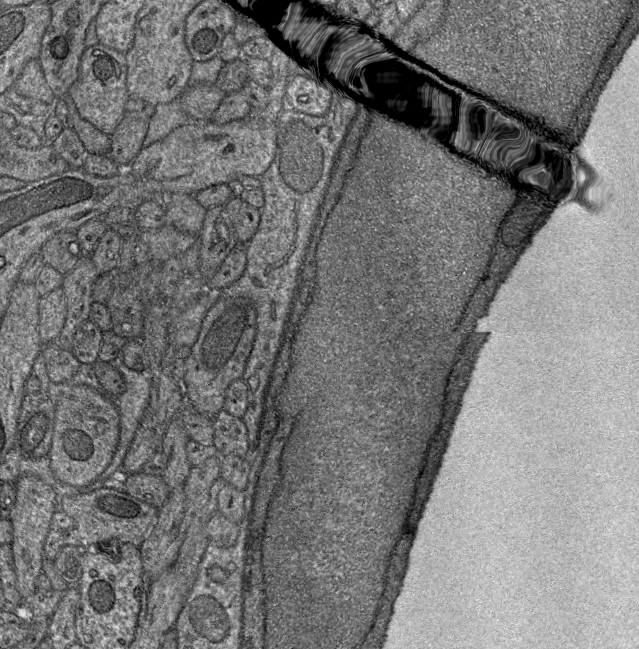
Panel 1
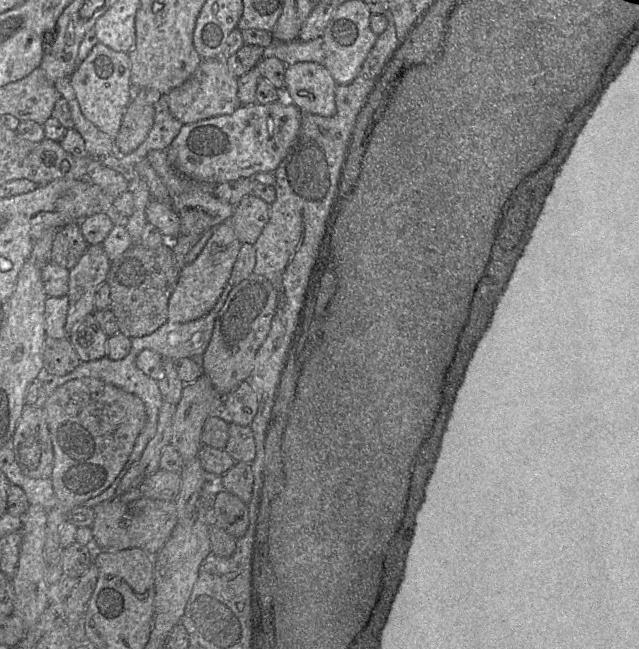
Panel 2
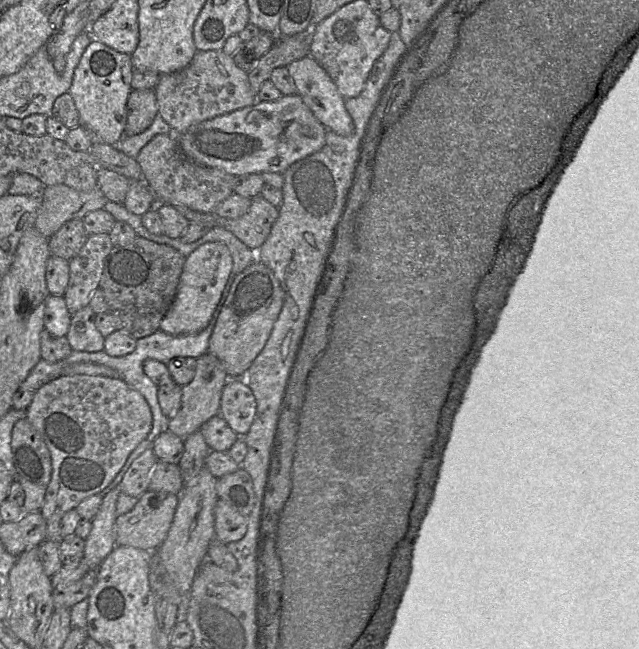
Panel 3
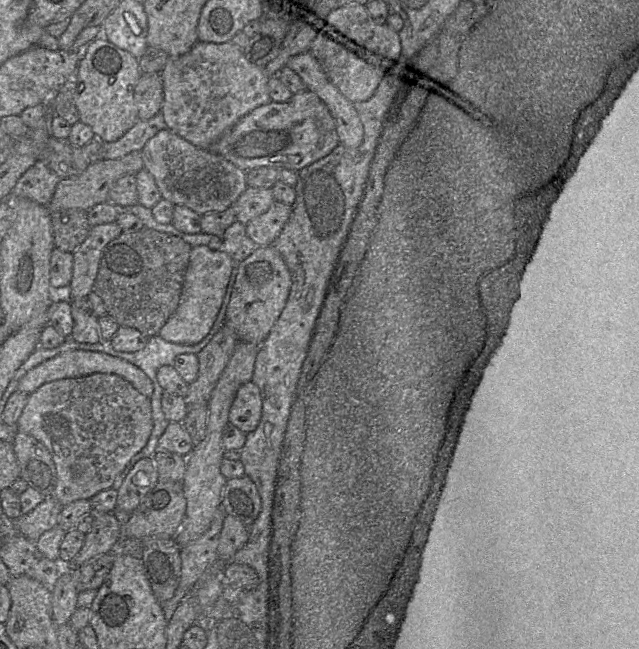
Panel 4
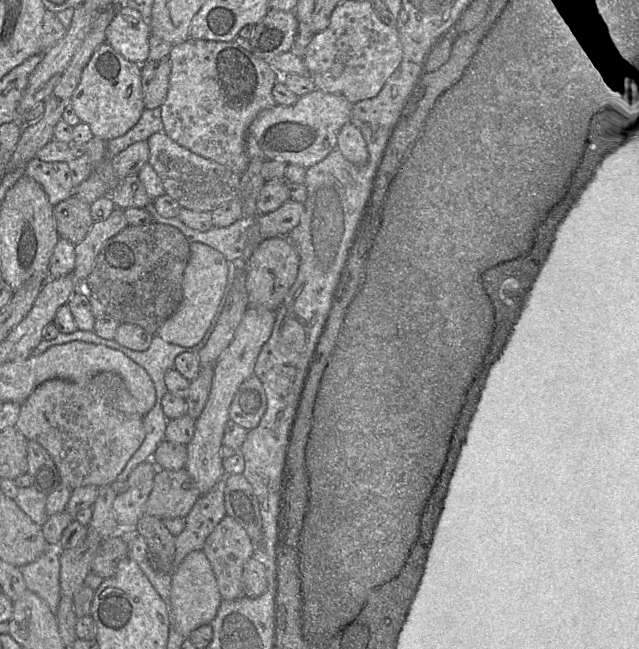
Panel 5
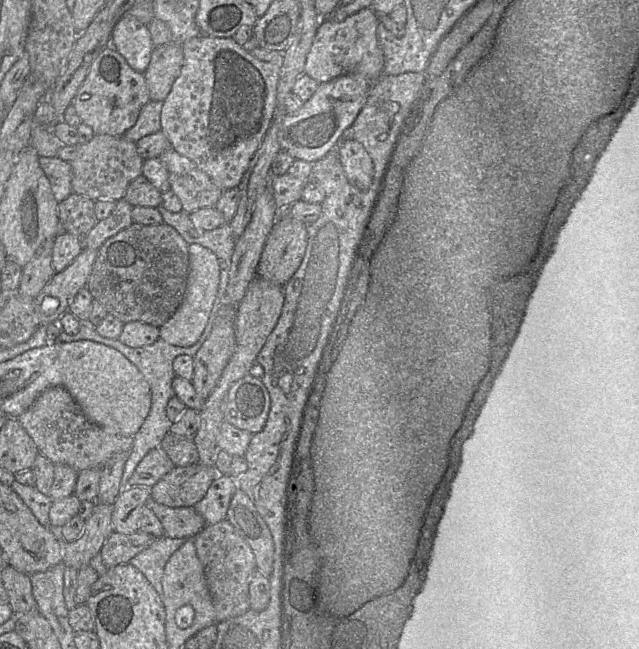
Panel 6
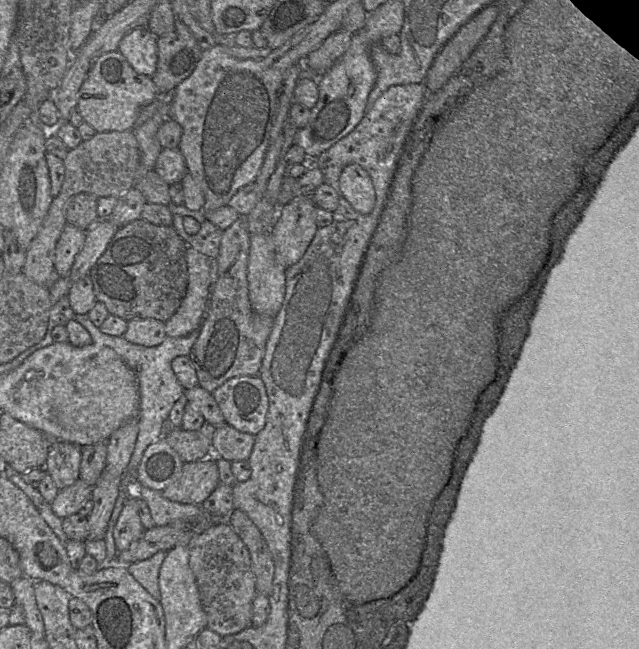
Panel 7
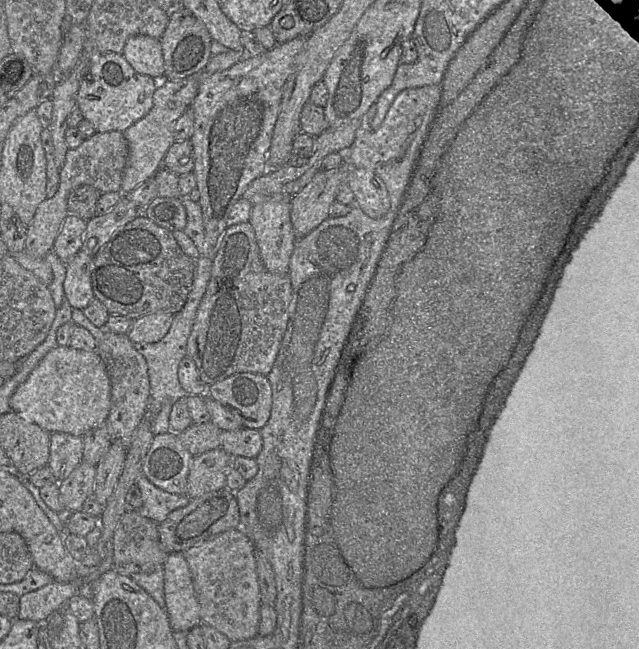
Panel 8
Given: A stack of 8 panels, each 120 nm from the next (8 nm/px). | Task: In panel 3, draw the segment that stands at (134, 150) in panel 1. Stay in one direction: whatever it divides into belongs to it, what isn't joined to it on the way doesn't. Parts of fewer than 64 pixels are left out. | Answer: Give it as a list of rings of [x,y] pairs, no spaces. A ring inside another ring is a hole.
[[[155,89],[131,90],[127,101],[125,135],[131,136],[145,131],[157,114]]]

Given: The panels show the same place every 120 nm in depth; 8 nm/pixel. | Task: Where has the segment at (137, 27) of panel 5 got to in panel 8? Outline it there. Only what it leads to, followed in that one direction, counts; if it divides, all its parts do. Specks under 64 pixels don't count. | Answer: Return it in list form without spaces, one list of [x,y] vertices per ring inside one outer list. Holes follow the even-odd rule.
[[[146,35],[131,36],[123,49],[122,55],[141,75],[162,81],[164,78],[164,59],[159,39]]]

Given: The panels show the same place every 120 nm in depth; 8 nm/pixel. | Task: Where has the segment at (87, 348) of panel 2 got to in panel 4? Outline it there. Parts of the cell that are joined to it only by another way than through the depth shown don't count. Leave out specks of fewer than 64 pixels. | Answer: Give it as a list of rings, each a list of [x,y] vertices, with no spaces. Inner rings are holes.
[[[88,297],[71,300],[70,306],[74,324],[69,338],[79,343],[94,344],[102,341],[98,317],[95,315]]]

